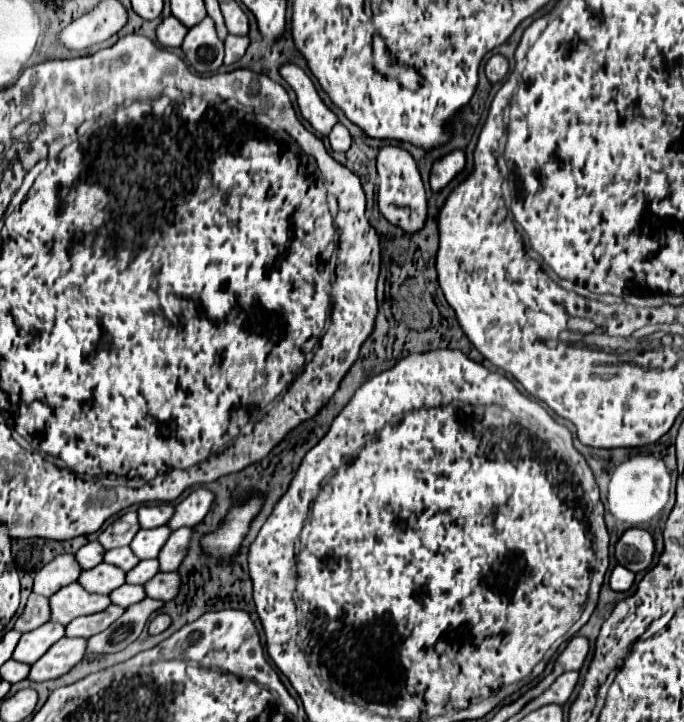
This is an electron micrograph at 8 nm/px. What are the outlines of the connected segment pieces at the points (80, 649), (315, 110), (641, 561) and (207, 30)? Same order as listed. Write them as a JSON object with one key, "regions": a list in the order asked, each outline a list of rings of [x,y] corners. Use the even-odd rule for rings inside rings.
{"regions":[[[[60,638],[60,642],[56,642],[56,646],[52,646],[44,658],[40,658],[40,662],[32,664],[28,678],[34,682],[44,682],[70,672],[84,658],[86,642],[86,638]]],[[[282,64],[280,66],[280,76],[296,92],[300,114],[304,116],[304,120],[308,120],[316,132],[320,132],[324,136],[330,134],[330,130],[338,122],[338,118],[322,102],[322,98],[318,96],[318,92],[316,92],[312,80],[308,78],[308,74],[300,66],[296,66],[296,64]]],[[[630,528],[622,534],[622,538],[616,544],[616,560],[624,568],[632,572],[640,572],[652,564],[654,550],[656,544],[650,532],[642,528]]],[[[206,16],[200,24],[190,28],[188,36],[184,38],[182,50],[192,68],[200,74],[214,72],[222,66],[224,42],[218,38],[212,18]]]]}

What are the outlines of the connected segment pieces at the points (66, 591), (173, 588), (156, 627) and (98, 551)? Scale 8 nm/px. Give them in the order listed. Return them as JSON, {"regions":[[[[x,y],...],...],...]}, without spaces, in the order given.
{"regions":[[[[78,582],[64,586],[54,596],[50,596],[50,608],[52,608],[52,622],[70,624],[78,616],[88,616],[106,610],[112,604],[110,596],[102,594],[90,594],[86,592]]],[[[160,572],[146,584],[146,596],[170,602],[172,598],[176,598],[180,584],[182,584],[182,578],[178,572],[170,572],[170,574]]],[[[158,614],[152,622],[150,622],[150,634],[160,634],[170,626],[170,616],[168,614]]],[[[88,542],[86,546],[82,546],[76,554],[76,560],[80,562],[80,566],[84,566],[84,570],[98,566],[104,560],[104,548],[100,546],[100,542]]]]}

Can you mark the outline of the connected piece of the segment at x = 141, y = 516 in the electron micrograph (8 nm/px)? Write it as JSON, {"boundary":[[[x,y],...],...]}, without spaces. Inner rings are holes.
{"boundary":[[[172,504],[142,506],[138,510],[138,520],[142,528],[158,528],[158,526],[164,526],[172,518],[172,512],[174,512]]]}

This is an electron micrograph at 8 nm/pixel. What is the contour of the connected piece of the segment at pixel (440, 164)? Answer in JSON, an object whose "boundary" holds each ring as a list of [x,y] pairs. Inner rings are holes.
{"boundary":[[[462,150],[450,152],[442,160],[434,162],[432,174],[430,174],[430,186],[432,186],[432,190],[440,192],[442,188],[446,188],[454,180],[454,176],[464,170],[464,166],[466,166],[466,154]]]}

